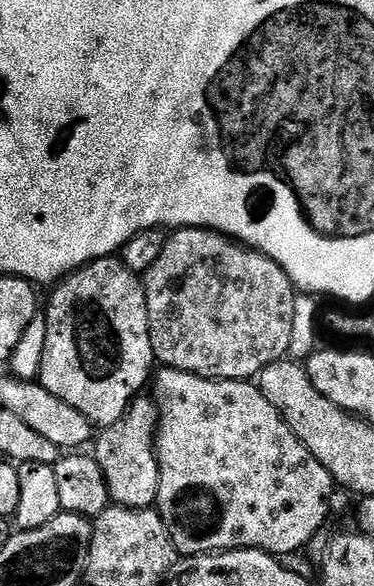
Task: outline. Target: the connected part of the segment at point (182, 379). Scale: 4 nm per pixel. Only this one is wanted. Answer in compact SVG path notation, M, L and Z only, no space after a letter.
M162 367L160 371L151 380L151 399L157 406L158 414L156 450L159 462L159 494L155 507L163 518L171 542L176 546L178 553L182 557L196 558L218 552L236 552L238 548L258 548L271 556L286 558L285 556L299 551L300 548L308 549L314 538L322 535L321 527L329 516L329 503L333 500L335 481L327 466L323 466L323 462L319 462L319 458L315 458L315 454L311 454L311 450L307 450L307 446L299 442L291 426L287 426L287 422L281 417L281 412L275 410L275 406L271 406L267 398L263 398L256 383L247 380L208 380L190 372L167 367Z

